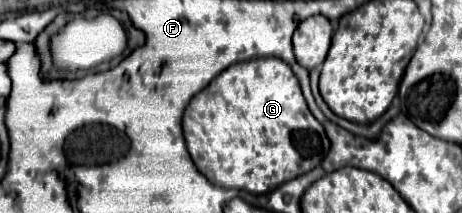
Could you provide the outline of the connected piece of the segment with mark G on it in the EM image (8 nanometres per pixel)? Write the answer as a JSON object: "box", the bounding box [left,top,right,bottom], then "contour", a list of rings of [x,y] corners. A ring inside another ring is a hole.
{"box":[183,58,329,194],"contour":[[[253,58],[223,70],[189,102],[183,116],[183,132],[187,150],[207,180],[223,188],[239,188],[253,194],[267,194],[283,182],[313,170],[329,152],[329,138],[323,126],[309,112],[295,74],[279,58]]]}

